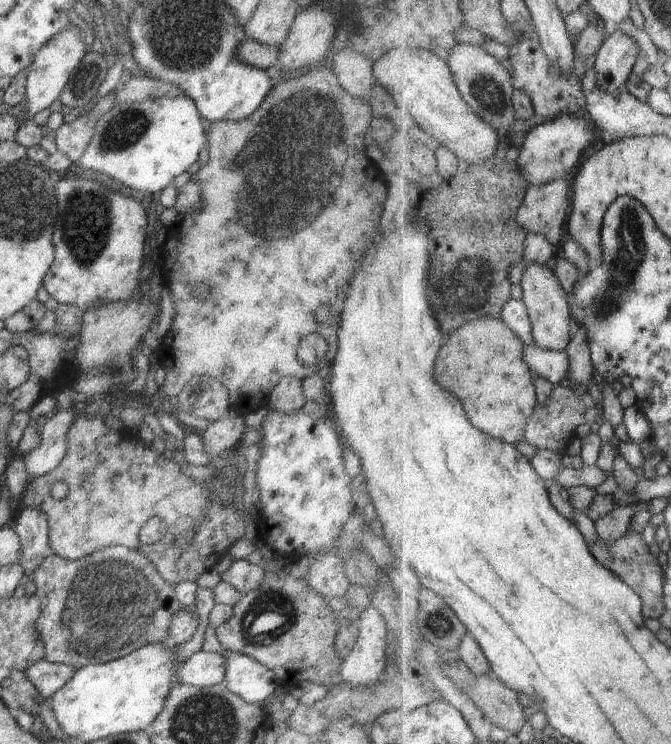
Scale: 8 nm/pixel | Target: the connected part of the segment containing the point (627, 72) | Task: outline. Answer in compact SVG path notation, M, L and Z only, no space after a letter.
M611 30L594 64L598 86L616 94L626 88L642 53L638 42L622 30Z

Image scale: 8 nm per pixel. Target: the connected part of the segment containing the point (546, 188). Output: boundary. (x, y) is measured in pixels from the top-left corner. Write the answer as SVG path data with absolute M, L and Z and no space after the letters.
M567 178L531 186L518 212L518 222L528 230L528 234L544 234L550 242L561 247L565 236L564 224L572 212L571 180Z

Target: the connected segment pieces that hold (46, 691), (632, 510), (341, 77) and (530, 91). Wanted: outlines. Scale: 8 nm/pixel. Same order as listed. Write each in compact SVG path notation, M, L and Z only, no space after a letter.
M38 660L26 670L28 682L34 684L43 698L50 699L68 680L72 680L75 670L67 665L50 663L49 661Z
M624 504L614 509L608 516L595 522L599 538L611 545L624 538L631 531L632 518L638 509L639 507L634 504Z
M342 50L334 54L333 72L337 82L352 98L369 104L375 80L373 62L356 50Z
M534 29L527 30L524 33L524 40L514 44L510 52L515 89L523 89L527 93L533 102L536 114L552 120L565 113L579 114L580 110L587 108L588 100L583 79L576 72L564 74L562 68L552 66L546 51L542 48L540 36Z

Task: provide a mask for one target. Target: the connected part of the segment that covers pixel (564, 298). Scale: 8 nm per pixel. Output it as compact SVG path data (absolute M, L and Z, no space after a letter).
M532 261L527 264L522 285L525 301L533 320L537 344L542 348L555 351L568 349L573 339L575 321L568 304L569 292L564 288L563 282L558 279L555 270L551 270L540 261Z

